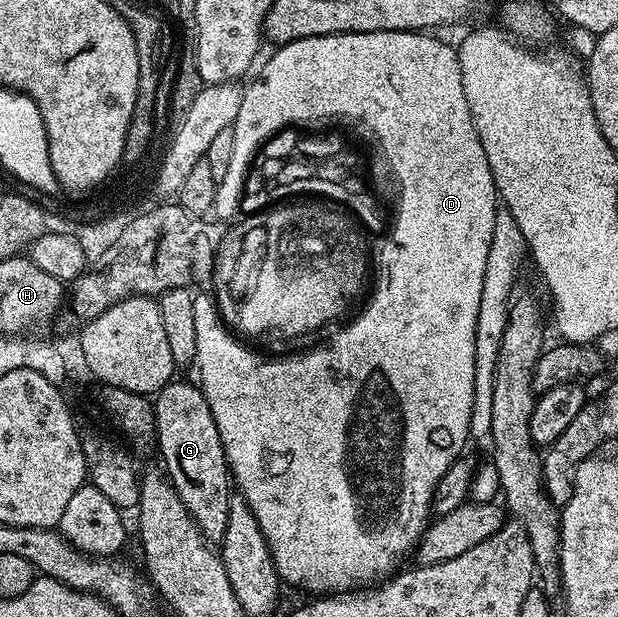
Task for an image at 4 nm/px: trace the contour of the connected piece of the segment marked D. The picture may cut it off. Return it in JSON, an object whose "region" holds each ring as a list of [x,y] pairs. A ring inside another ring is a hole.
{"region":[[[381,30],[380,32],[368,32],[367,34],[325,34],[324,36],[316,36],[315,38],[301,38],[295,42],[287,42],[279,45],[278,50],[266,62],[266,67],[262,70],[262,75],[255,80],[249,87],[245,87],[242,95],[242,103],[240,104],[240,112],[236,112],[236,120],[234,121],[234,135],[236,136],[234,150],[232,152],[232,161],[228,167],[228,172],[224,176],[224,180],[218,183],[218,191],[216,192],[216,200],[214,201],[213,213],[219,214],[222,218],[233,219],[234,213],[239,213],[242,205],[242,196],[247,189],[248,183],[246,178],[250,174],[250,164],[254,160],[254,154],[264,144],[264,140],[268,140],[270,130],[278,130],[278,125],[285,125],[286,122],[297,123],[305,127],[327,127],[334,128],[334,125],[339,122],[342,126],[351,126],[356,133],[362,138],[367,138],[370,142],[375,142],[378,145],[380,153],[386,157],[386,162],[390,165],[390,170],[394,173],[394,178],[398,181],[398,211],[395,212],[394,218],[392,214],[392,225],[389,227],[390,238],[394,242],[386,242],[382,246],[382,255],[379,256],[378,262],[376,258],[376,274],[378,270],[378,283],[373,283],[372,290],[375,294],[369,295],[370,303],[366,306],[366,311],[355,320],[351,326],[346,326],[338,335],[335,336],[331,342],[323,341],[321,344],[315,345],[313,348],[291,354],[289,356],[263,356],[261,353],[253,354],[249,350],[249,345],[241,346],[237,342],[235,335],[224,325],[222,319],[219,317],[219,311],[215,303],[215,299],[208,293],[199,293],[194,300],[194,307],[196,308],[196,371],[198,370],[197,381],[200,383],[200,389],[204,397],[208,400],[208,408],[212,412],[212,416],[216,420],[216,428],[220,432],[220,440],[224,448],[224,456],[226,457],[226,465],[229,466],[232,475],[233,485],[236,487],[237,493],[242,495],[242,501],[248,504],[248,508],[252,508],[252,516],[256,516],[256,524],[260,524],[260,532],[264,532],[264,540],[270,549],[270,555],[274,561],[275,568],[278,569],[278,577],[283,583],[286,582],[290,586],[299,586],[302,590],[311,590],[311,595],[314,596],[342,596],[347,592],[358,592],[363,588],[373,587],[375,584],[381,584],[391,577],[403,565],[401,564],[405,558],[417,547],[419,540],[422,539],[422,533],[425,532],[428,523],[432,518],[432,503],[434,500],[434,489],[436,484],[440,484],[440,476],[444,476],[444,472],[448,472],[448,468],[455,460],[463,453],[462,450],[466,446],[466,437],[470,434],[470,417],[474,414],[474,405],[476,399],[474,396],[474,353],[476,352],[476,320],[480,312],[480,292],[484,292],[484,268],[488,264],[488,248],[492,240],[492,232],[496,224],[496,216],[500,209],[500,199],[498,197],[498,189],[492,180],[492,168],[488,168],[488,156],[484,156],[484,144],[480,144],[480,136],[476,132],[476,124],[472,124],[472,112],[468,112],[468,100],[464,100],[464,84],[460,80],[460,64],[458,63],[458,52],[453,45],[449,46],[446,42],[441,42],[438,38],[433,38],[435,35],[430,32],[422,32],[417,36],[413,30]]]}

